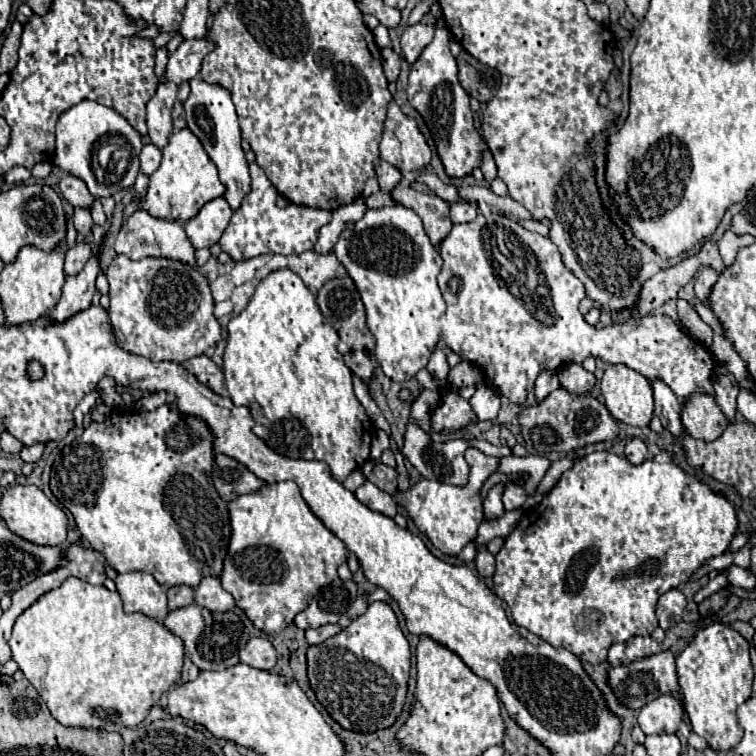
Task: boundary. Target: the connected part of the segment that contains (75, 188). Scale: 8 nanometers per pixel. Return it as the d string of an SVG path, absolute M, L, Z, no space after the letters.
M66 175L64 179L60 179L58 187L60 187L60 193L64 195L64 199L66 199L72 207L90 209L92 203L96 201L96 199L90 195L90 191L88 191L88 187L84 185L84 181L78 179L78 177L74 177L74 175Z

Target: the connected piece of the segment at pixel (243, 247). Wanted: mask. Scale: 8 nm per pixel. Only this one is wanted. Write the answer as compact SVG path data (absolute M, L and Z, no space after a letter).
M250 163L250 179L252 179L252 193L244 197L244 205L234 211L230 225L220 237L220 247L224 253L232 257L232 261L246 261L264 253L302 253L316 245L318 231L322 225L330 223L332 213L324 209L312 209L304 205L288 205L288 209L280 209L276 205L278 191L270 183L266 174L256 163Z

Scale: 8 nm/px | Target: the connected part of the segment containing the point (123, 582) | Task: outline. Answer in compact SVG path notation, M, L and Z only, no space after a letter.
M150 573L118 575L116 587L124 601L124 613L142 613L156 621L164 621L170 613L166 603L166 587L156 583Z

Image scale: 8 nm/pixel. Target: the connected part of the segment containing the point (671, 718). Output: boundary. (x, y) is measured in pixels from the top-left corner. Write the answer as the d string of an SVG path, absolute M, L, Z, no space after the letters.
M660 695L642 707L638 715L640 729L646 735L654 733L676 733L682 723L682 703L674 695Z

